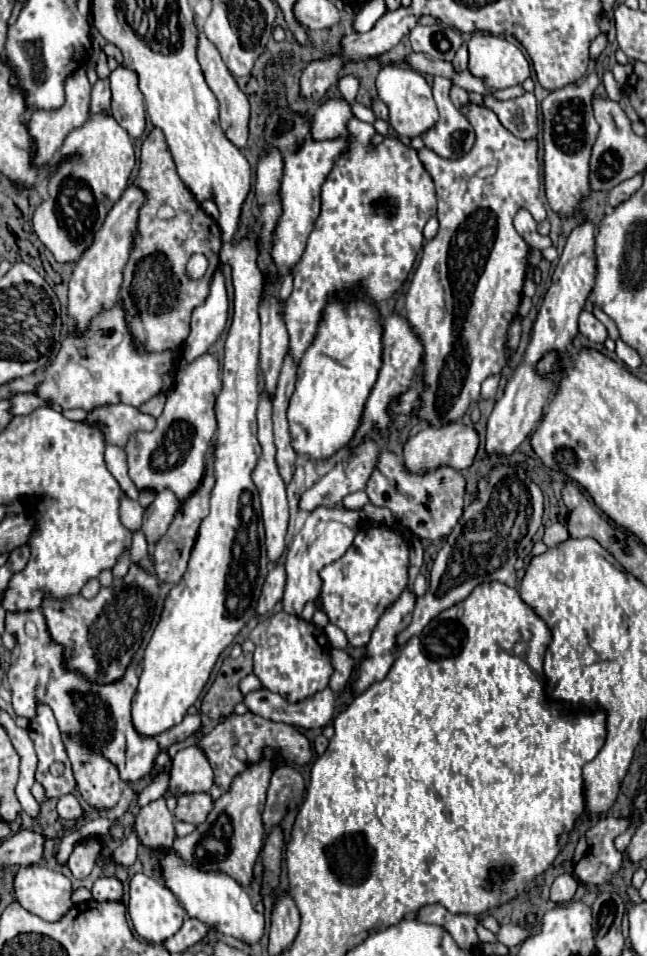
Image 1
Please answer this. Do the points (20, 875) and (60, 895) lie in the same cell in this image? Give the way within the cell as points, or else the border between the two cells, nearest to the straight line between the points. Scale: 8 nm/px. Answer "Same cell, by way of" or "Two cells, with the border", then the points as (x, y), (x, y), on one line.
Same cell, by way of (40, 885)

